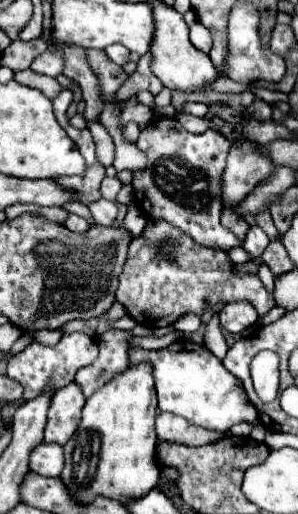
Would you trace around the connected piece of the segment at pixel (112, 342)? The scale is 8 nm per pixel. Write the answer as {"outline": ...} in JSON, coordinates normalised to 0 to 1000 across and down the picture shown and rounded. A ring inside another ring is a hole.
{"outline":[[[369,642],[336,658],[336,689],[315,708],[268,716],[248,743],[275,751],[275,763],[302,770],[315,759],[349,751],[389,724],[423,720],[430,712],[430,658],[436,646]]]}

